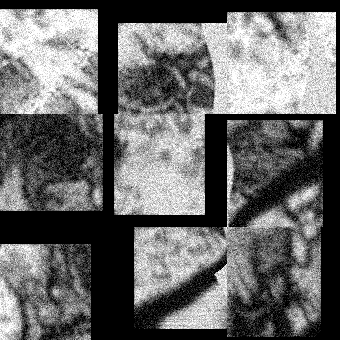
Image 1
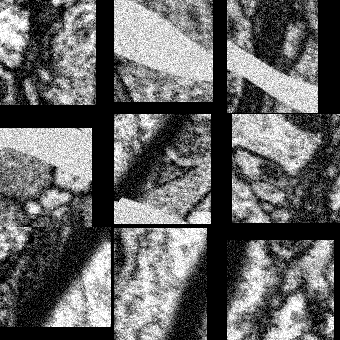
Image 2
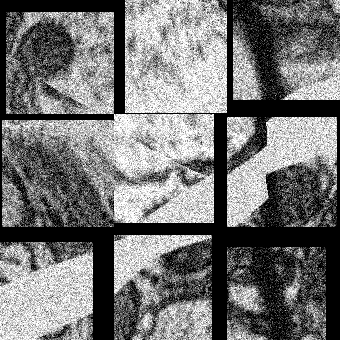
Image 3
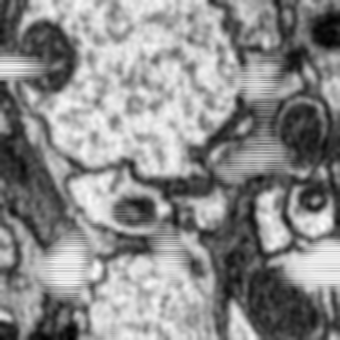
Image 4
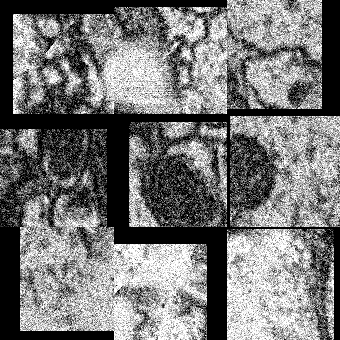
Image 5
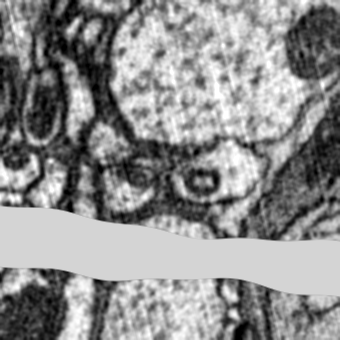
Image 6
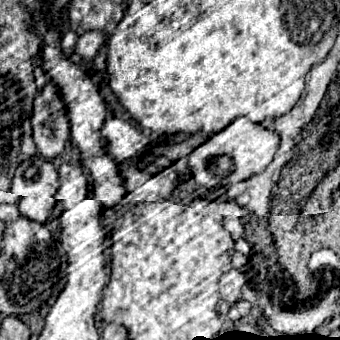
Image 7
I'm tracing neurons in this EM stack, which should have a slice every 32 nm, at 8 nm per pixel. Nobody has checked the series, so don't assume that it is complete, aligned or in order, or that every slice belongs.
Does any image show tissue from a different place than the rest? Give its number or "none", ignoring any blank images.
2

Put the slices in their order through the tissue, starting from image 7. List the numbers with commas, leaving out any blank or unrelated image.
7, 6, 5, 4, 3, 1

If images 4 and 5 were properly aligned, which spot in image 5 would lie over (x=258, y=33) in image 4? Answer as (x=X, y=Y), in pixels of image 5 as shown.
(x=17, y=62)

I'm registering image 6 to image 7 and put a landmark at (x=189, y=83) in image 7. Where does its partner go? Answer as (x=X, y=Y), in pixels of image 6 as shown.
(x=185, y=101)

